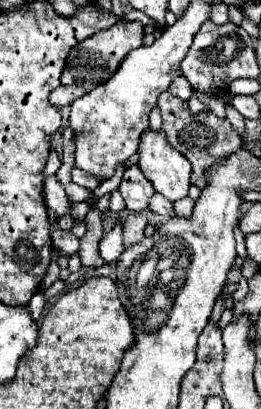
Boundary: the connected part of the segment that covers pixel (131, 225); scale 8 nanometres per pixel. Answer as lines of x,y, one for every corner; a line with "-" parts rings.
128,215
122,223
124,223
124,247
126,249
144,239
144,227
148,223
144,215

